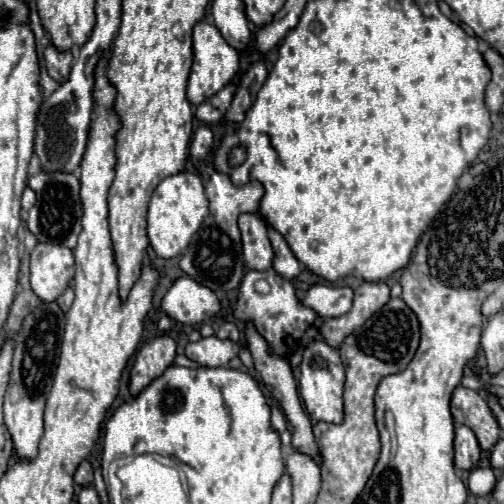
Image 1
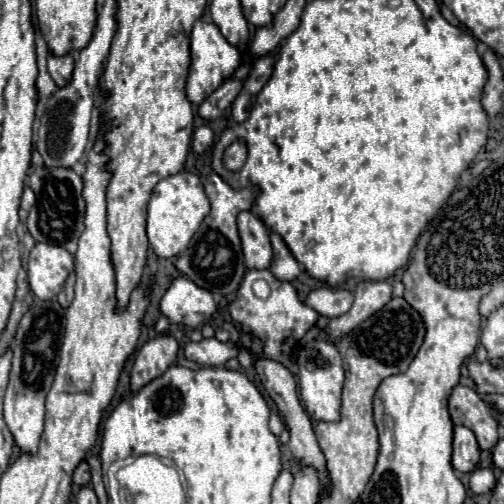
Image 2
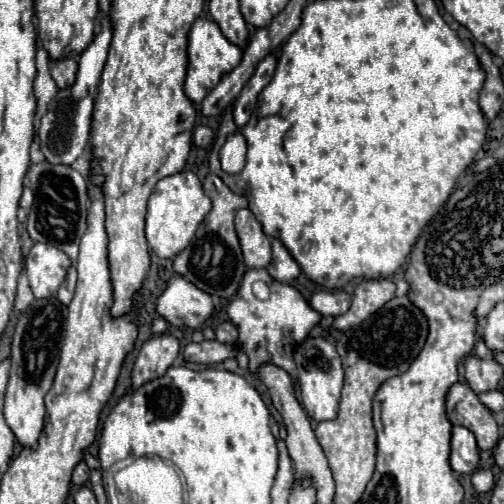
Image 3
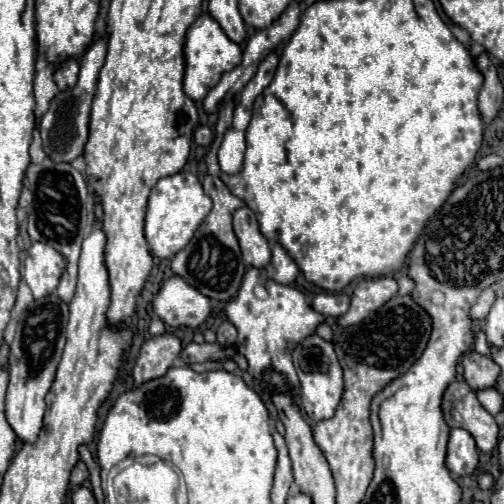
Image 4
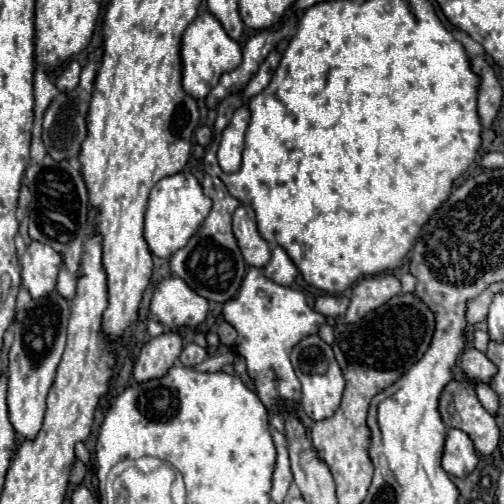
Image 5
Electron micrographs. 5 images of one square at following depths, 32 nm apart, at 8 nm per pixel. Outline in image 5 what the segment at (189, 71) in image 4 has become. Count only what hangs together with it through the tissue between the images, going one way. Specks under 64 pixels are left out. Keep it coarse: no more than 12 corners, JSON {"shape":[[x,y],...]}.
{"shape":[[210,12],[182,36],[182,86],[206,98],[240,64],[240,44]]}

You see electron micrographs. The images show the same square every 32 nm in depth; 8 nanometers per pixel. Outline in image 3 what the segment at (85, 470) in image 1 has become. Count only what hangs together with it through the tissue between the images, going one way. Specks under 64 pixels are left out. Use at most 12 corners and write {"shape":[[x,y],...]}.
{"shape":[[78,462],[72,484],[82,486],[90,474],[86,462]]}

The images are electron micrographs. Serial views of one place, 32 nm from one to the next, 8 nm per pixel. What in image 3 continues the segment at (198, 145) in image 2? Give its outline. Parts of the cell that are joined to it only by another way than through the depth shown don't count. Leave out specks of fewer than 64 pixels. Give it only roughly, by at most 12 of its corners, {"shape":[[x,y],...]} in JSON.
{"shape":[[208,126],[194,130],[194,144],[208,148],[212,144],[214,132]]}

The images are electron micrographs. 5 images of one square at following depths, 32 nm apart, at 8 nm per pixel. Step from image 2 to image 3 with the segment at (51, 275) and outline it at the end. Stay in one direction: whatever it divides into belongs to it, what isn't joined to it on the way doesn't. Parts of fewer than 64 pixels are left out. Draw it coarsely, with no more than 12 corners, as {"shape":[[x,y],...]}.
{"shape":[[36,242],[24,270],[36,298],[52,296],[70,260]]}

